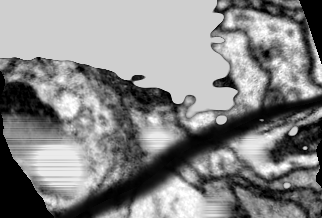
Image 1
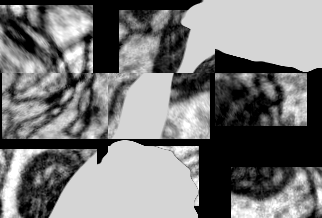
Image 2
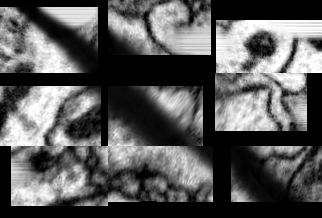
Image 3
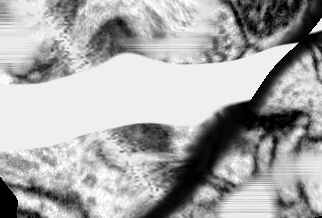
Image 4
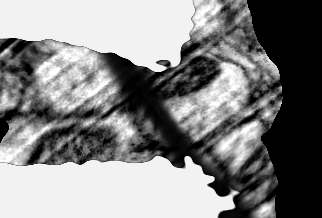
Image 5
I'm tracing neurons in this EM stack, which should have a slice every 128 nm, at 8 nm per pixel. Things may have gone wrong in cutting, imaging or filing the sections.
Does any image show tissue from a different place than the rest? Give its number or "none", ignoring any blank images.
none

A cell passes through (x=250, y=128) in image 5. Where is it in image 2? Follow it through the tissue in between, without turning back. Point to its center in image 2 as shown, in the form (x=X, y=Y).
(x=68, y=18)

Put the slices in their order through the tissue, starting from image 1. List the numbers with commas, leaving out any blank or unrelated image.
1, 2, 4, 3, 5

